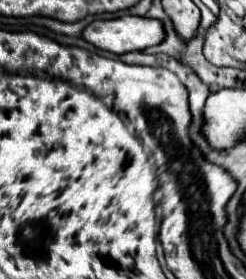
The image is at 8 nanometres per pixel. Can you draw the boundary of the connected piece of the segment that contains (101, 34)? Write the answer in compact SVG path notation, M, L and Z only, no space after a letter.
M122 16L114 20L94 20L82 36L100 50L126 54L160 44L166 32L164 24L156 18Z

